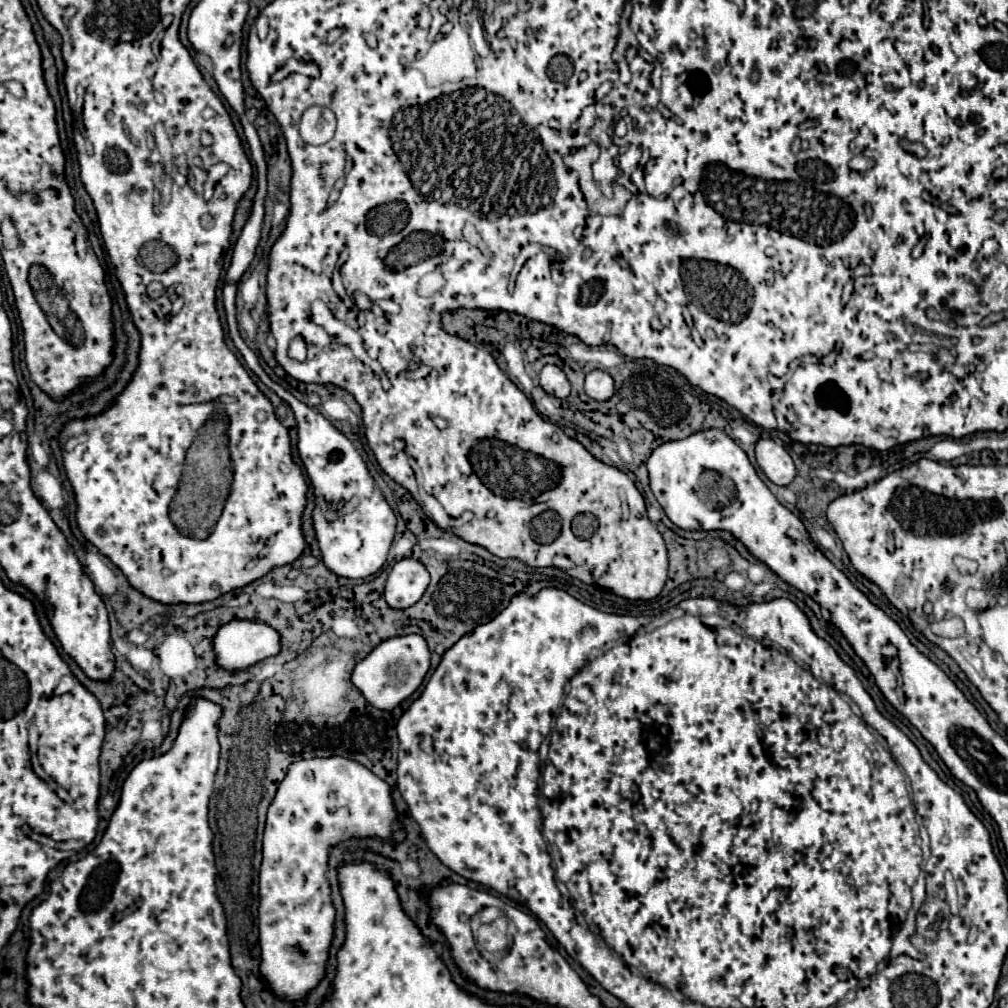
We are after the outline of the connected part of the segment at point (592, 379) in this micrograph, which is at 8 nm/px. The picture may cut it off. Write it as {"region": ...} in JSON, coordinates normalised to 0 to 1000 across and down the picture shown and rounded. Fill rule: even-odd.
{"region":[[[588,367],[580,375],[580,389],[592,399],[600,399],[608,393],[608,375],[598,367]]]}

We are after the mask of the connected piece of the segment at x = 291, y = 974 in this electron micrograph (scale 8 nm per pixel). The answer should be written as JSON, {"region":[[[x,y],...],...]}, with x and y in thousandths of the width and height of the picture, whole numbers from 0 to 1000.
{"region":[[[338,750],[301,754],[287,760],[283,774],[277,778],[275,790],[265,806],[261,831],[261,855],[257,865],[257,937],[259,937],[259,966],[275,988],[301,990],[313,980],[322,964],[324,942],[330,931],[332,901],[324,875],[324,849],[336,833],[346,829],[378,829],[398,835],[400,819],[394,813],[386,780],[362,760]]]}

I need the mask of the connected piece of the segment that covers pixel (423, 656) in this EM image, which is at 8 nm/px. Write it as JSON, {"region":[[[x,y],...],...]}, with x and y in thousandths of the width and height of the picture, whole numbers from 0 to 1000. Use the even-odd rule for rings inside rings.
{"region":[[[406,629],[378,637],[362,655],[358,655],[350,663],[348,679],[360,688],[360,692],[370,702],[390,706],[420,679],[424,667],[426,667],[426,643],[418,631]]]}

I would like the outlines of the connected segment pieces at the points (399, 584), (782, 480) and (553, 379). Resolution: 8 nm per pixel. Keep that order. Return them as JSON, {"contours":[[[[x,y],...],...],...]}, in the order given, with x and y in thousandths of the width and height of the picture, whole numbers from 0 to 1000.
{"contours":[[[[400,554],[388,563],[380,591],[388,603],[402,605],[418,595],[424,581],[426,567],[422,562],[410,554]]],[[[753,437],[749,442],[749,454],[757,470],[771,482],[781,482],[787,478],[791,466],[785,452],[777,442],[767,437]]],[[[543,361],[537,367],[535,379],[537,379],[537,385],[551,395],[563,395],[564,393],[564,377],[559,371],[559,367],[549,363],[549,361]]]]}

